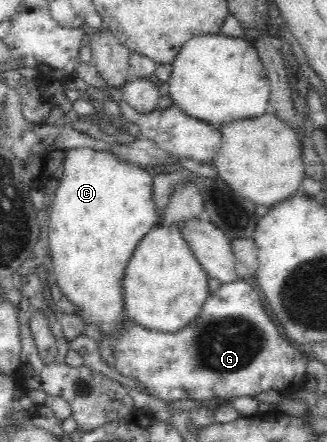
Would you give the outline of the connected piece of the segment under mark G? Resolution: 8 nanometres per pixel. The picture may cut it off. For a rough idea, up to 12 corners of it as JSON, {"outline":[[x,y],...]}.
{"outline":[[244,279],[165,333],[129,321],[106,364],[168,402],[303,388],[308,352]]}

